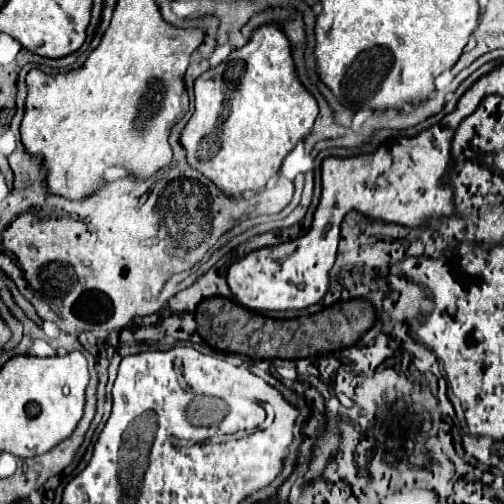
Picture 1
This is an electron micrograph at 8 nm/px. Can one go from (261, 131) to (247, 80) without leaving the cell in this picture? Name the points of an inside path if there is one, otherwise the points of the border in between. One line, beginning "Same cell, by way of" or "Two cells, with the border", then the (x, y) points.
Same cell, by way of (266, 116)

